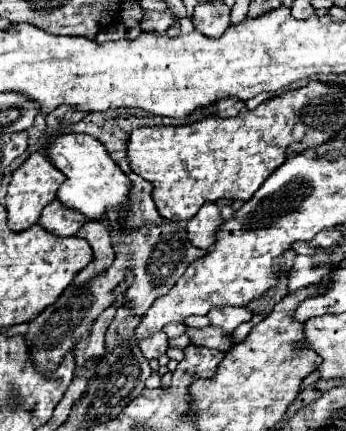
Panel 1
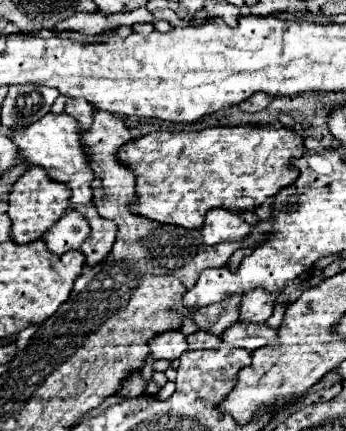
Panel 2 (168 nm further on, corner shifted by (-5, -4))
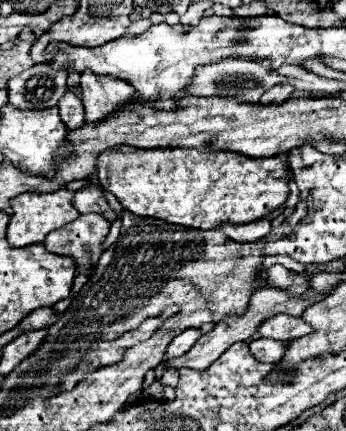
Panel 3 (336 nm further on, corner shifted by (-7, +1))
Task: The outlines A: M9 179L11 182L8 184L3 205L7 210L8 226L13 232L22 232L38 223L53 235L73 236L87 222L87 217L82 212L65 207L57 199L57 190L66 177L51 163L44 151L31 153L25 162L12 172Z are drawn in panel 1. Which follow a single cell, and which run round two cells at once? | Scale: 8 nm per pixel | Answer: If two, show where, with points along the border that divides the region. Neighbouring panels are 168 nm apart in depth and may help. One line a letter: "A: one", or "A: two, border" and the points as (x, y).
A: two, border (56, 197), (40, 212), (38, 222)

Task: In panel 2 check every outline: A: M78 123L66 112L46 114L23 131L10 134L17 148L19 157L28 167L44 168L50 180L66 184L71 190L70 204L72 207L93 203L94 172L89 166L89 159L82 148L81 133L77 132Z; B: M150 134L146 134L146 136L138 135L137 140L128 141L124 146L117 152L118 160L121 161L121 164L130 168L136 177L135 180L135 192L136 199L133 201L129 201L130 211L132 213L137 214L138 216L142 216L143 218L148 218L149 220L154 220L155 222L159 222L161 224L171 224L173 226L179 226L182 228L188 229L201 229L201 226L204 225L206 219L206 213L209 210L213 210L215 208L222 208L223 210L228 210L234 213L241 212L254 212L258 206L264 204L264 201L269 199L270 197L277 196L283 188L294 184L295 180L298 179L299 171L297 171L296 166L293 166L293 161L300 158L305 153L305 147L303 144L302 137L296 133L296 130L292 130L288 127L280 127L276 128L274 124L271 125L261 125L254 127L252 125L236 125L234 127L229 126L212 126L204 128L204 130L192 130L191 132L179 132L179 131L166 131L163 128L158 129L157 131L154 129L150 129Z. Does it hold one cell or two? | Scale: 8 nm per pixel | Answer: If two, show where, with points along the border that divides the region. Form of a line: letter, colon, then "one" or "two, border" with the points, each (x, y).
A: one
B: one

